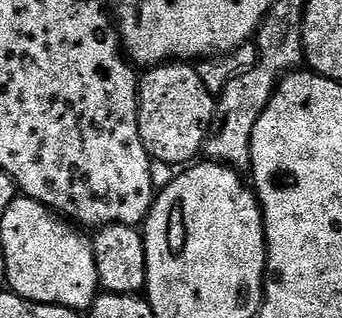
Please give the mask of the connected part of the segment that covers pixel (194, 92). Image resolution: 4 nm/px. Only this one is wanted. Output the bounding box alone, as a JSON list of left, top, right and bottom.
[138,63,216,167]

